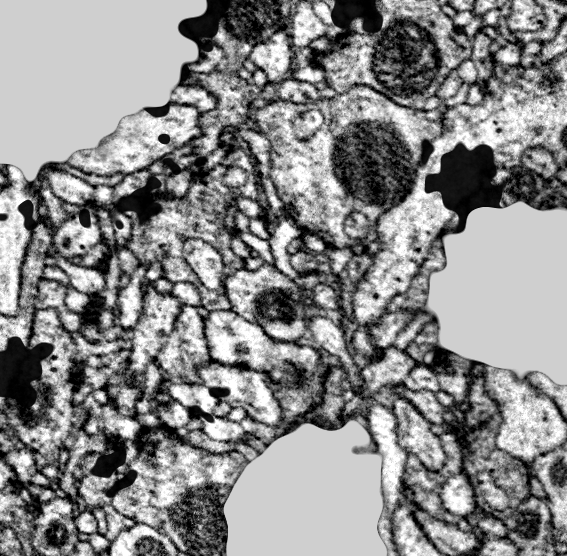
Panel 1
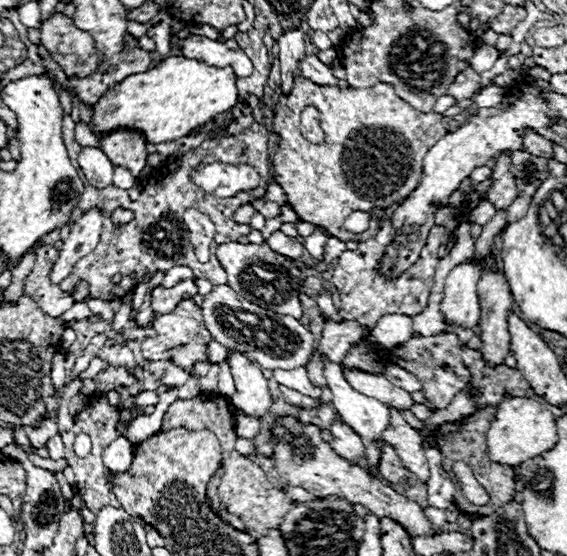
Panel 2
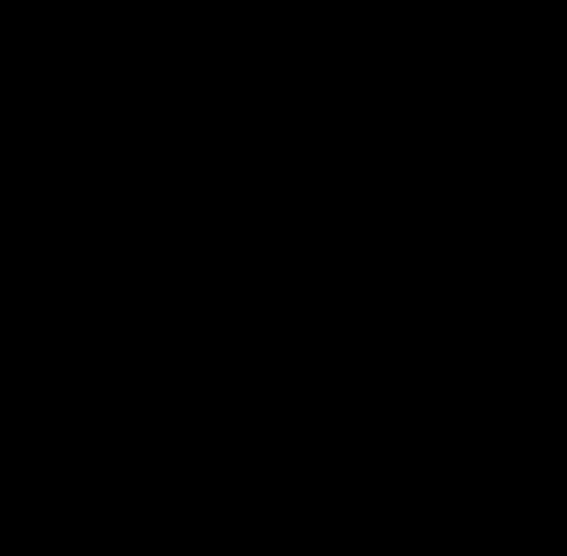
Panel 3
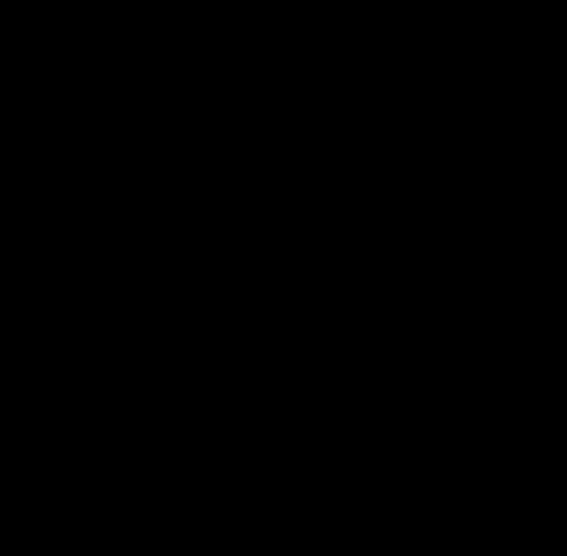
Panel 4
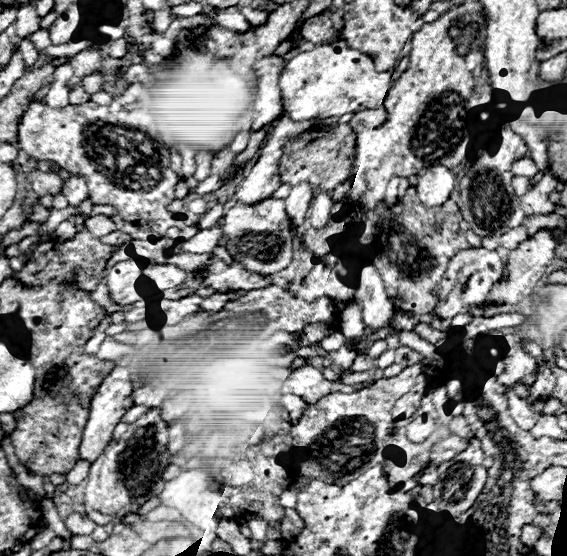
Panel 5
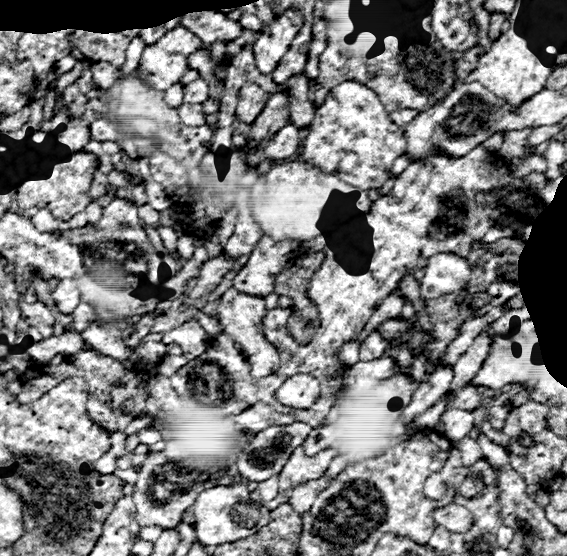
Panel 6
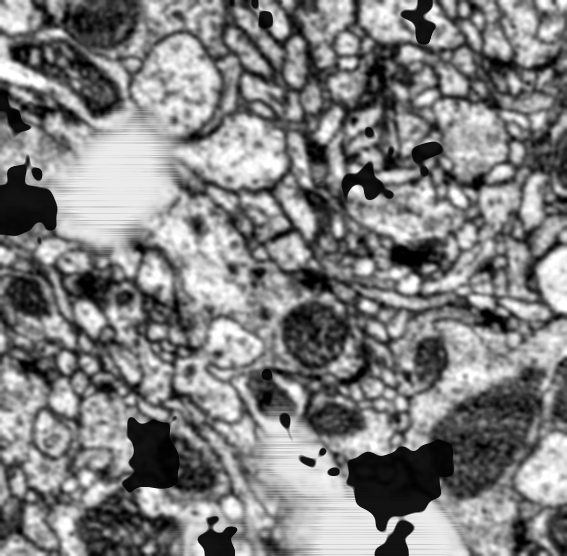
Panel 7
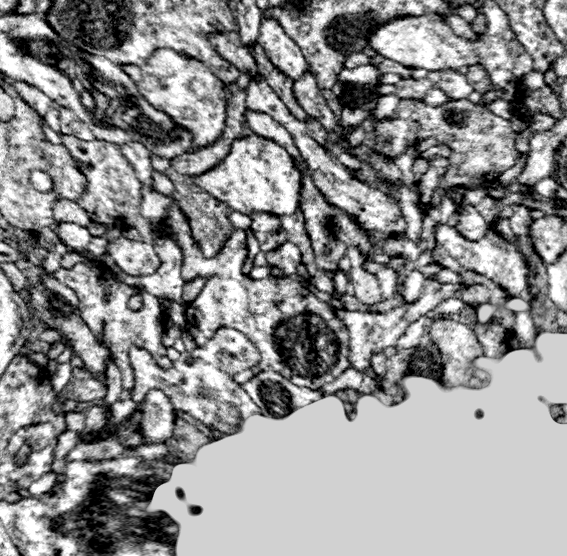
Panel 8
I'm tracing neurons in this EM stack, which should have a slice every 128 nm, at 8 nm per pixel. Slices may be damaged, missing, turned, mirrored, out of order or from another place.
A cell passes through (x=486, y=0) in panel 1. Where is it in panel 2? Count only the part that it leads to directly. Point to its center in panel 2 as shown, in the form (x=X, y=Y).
(x=514, y=14)

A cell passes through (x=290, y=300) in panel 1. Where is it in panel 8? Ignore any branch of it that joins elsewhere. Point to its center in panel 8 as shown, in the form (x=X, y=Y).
(x=287, y=258)

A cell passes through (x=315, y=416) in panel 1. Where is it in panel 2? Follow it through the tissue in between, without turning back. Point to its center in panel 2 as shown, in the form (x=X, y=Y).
(x=306, y=461)

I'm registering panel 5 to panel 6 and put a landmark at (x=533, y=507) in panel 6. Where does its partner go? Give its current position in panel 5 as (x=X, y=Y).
(x=519, y=433)

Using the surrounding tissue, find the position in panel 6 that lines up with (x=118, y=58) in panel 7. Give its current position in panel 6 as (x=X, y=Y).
(x=415, y=110)

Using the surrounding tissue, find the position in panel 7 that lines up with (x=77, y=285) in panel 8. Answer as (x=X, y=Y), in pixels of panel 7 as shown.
(x=59, y=283)

